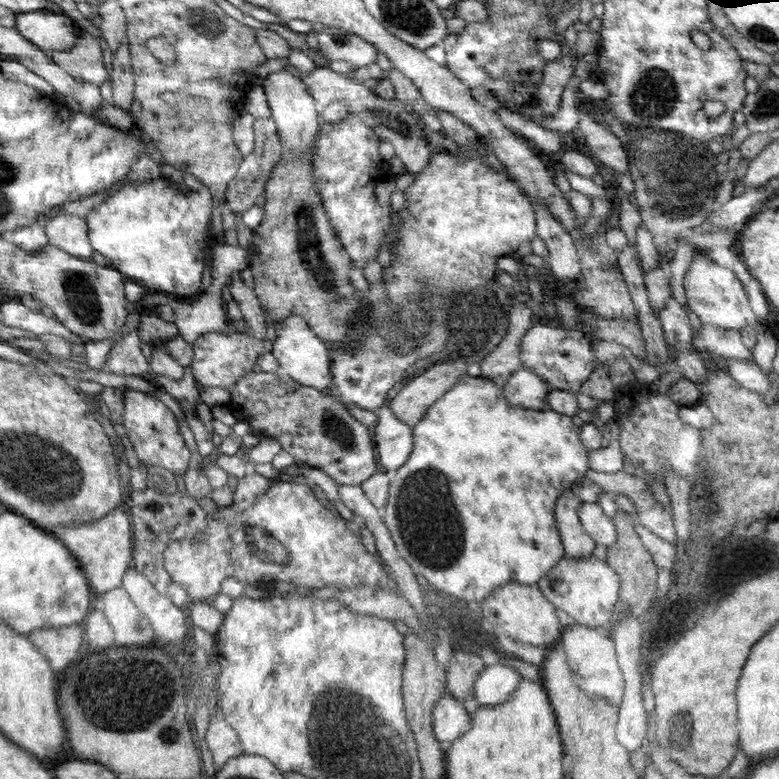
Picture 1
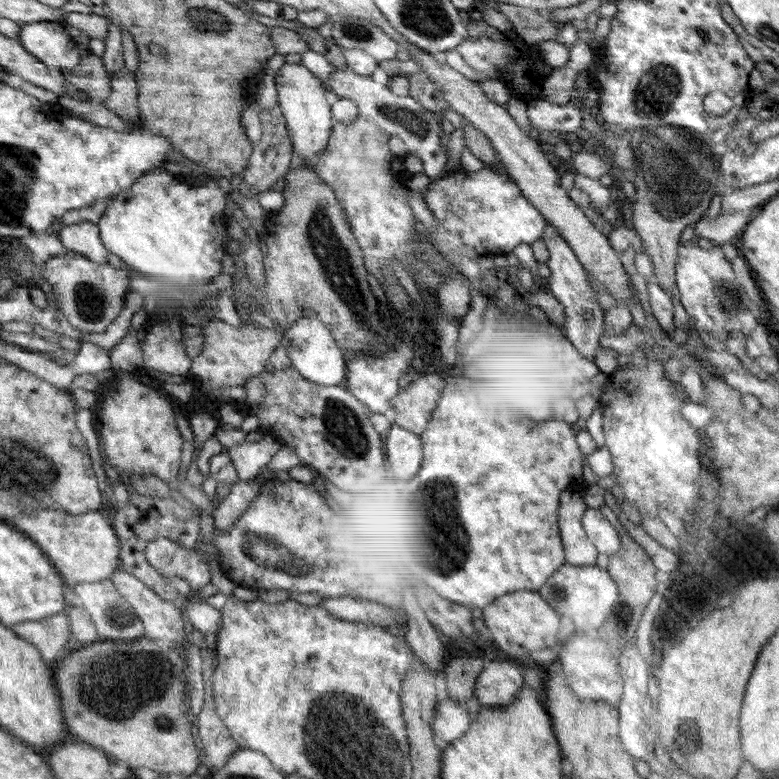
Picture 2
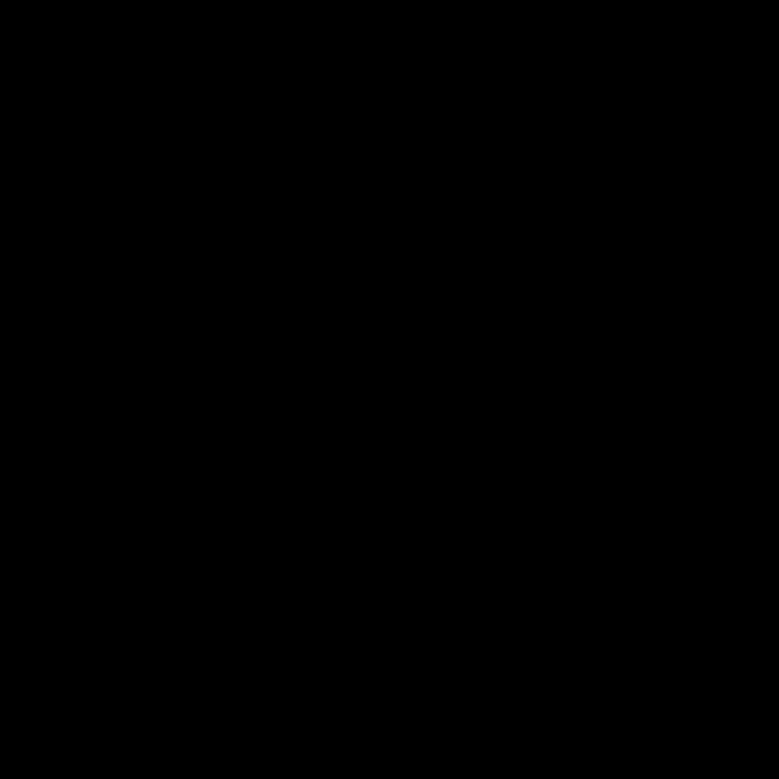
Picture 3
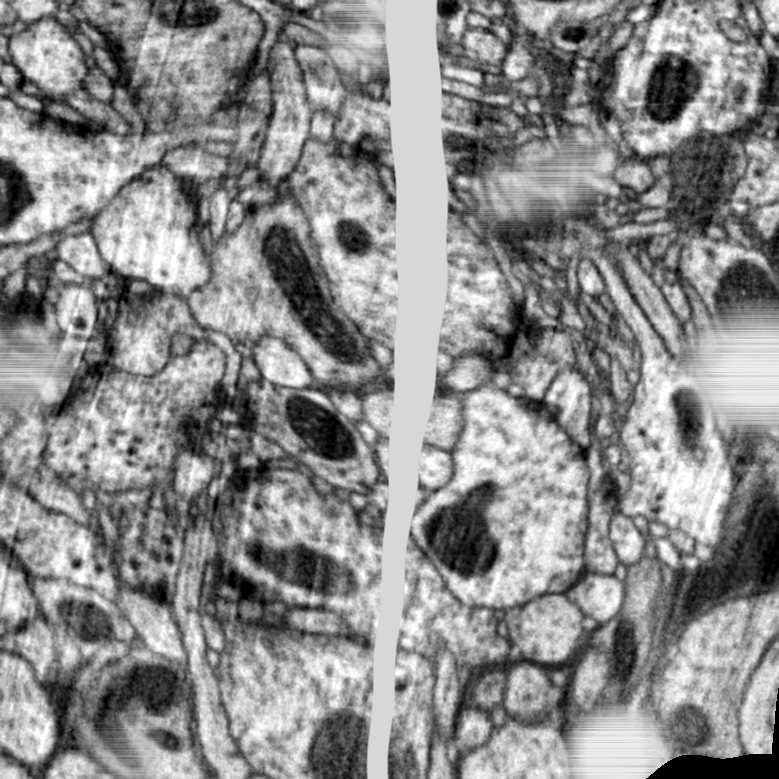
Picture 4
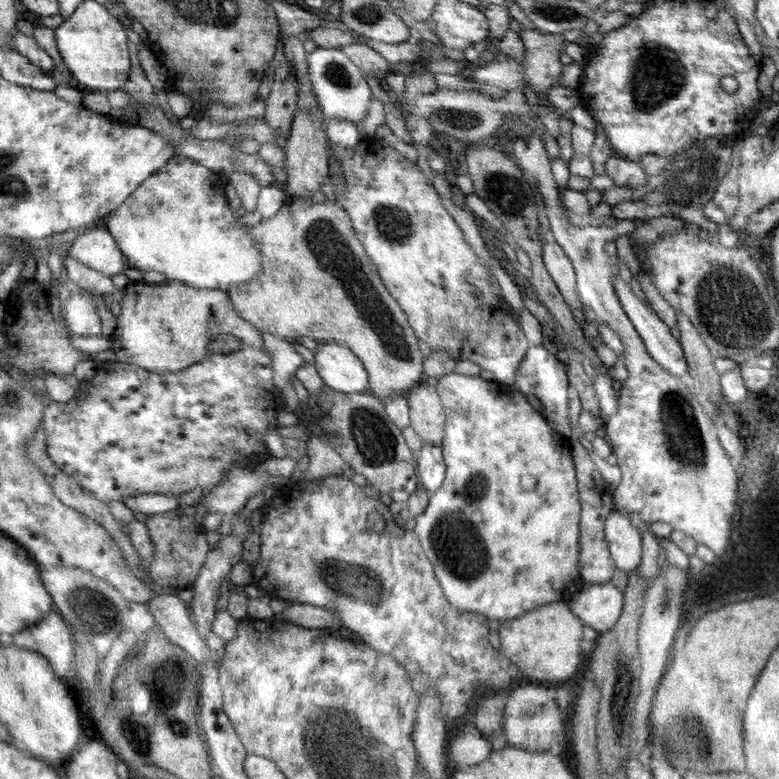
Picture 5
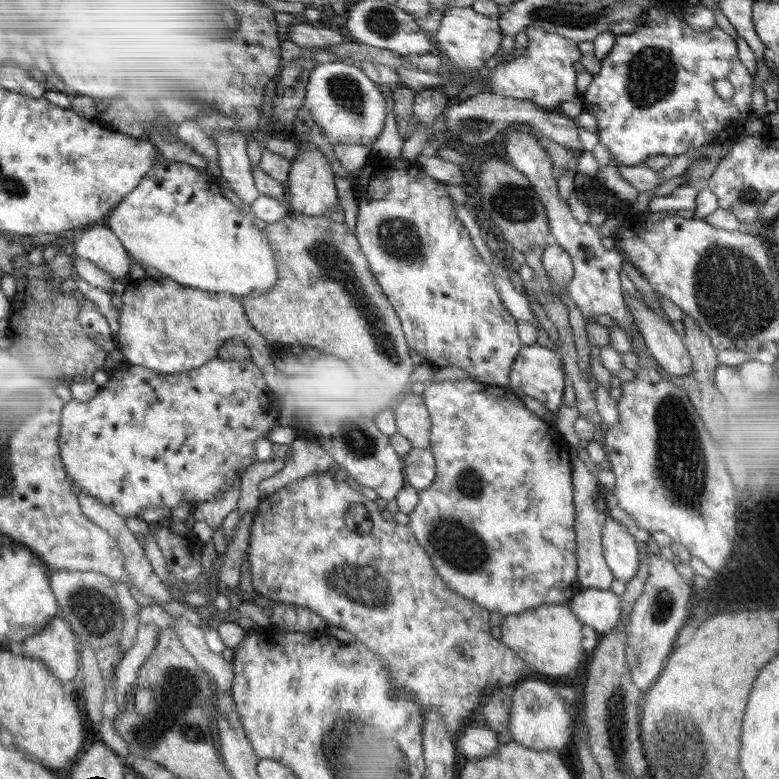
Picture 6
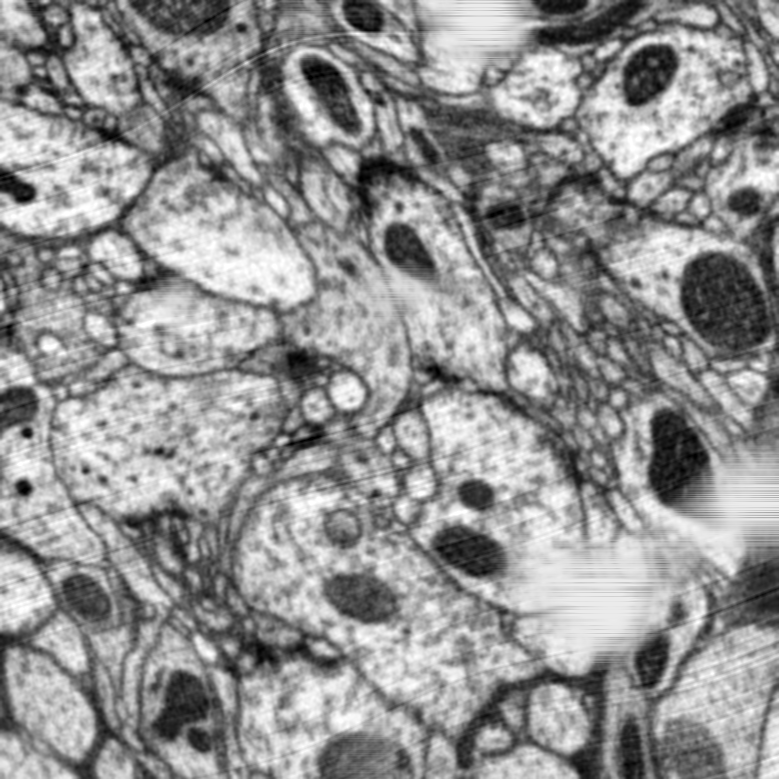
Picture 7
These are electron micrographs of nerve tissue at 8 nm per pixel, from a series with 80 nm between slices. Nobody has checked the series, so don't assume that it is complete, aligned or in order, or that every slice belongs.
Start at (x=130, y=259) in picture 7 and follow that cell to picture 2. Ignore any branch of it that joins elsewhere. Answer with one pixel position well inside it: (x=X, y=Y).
(x=84, y=239)

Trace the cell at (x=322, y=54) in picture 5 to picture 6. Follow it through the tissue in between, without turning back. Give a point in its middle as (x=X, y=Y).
(x=351, y=109)

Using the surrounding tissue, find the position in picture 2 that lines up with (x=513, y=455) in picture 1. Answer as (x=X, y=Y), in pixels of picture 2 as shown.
(x=513, y=465)

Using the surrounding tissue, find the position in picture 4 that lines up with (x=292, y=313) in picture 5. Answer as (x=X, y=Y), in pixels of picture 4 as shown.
(x=245, y=321)

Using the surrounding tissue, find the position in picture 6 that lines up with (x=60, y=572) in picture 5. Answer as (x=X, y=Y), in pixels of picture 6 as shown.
(x=70, y=577)

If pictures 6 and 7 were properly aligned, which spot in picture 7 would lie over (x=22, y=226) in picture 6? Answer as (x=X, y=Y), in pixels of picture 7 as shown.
(x=29, y=230)

